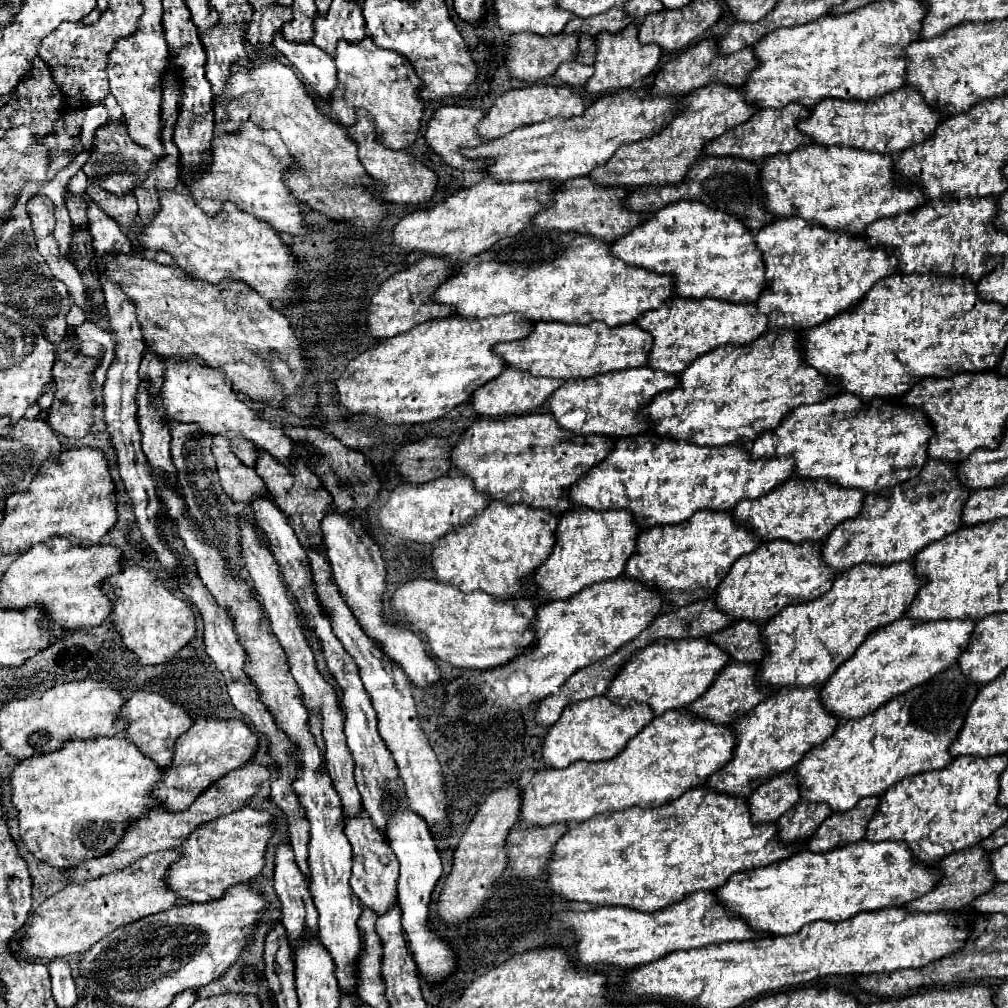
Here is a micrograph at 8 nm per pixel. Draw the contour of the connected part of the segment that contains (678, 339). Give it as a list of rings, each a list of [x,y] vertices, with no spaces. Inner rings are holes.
[[[671,298],[661,308],[641,314],[635,324],[653,336],[653,348],[647,356],[647,366],[669,374],[683,372],[695,356],[707,354],[721,344],[745,346],[757,340],[767,330],[767,320],[757,314],[753,304],[735,304],[715,298]]]

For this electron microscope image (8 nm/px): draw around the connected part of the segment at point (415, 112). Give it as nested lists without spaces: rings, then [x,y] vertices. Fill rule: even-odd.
[[[365,36],[359,42],[339,40],[333,60],[339,82],[327,100],[331,114],[343,126],[351,126],[355,122],[355,108],[365,108],[373,116],[373,126],[383,146],[389,146],[391,150],[403,150],[415,142],[417,130],[421,126],[423,102],[415,94],[419,88],[419,76],[411,68],[409,60],[399,56],[399,52],[375,46],[371,36]]]

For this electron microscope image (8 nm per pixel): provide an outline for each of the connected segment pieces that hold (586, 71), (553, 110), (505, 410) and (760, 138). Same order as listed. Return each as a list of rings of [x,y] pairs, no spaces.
[[[563,62],[553,76],[559,78],[563,84],[577,88],[577,86],[583,86],[591,74],[593,74],[593,66],[585,66],[579,62]]]
[[[533,84],[529,88],[515,88],[509,90],[501,96],[497,96],[495,104],[487,110],[487,114],[481,118],[481,122],[477,124],[477,132],[481,138],[491,140],[491,138],[499,138],[505,136],[507,132],[519,128],[519,126],[527,126],[533,122],[543,122],[555,116],[561,118],[571,118],[581,114],[587,108],[587,102],[573,92],[569,86],[559,86],[559,84]]]
[[[505,368],[497,378],[489,380],[487,384],[483,384],[481,388],[477,388],[471,394],[469,404],[473,406],[473,410],[481,416],[513,416],[513,414],[527,414],[535,408],[539,408],[547,396],[561,386],[563,380],[551,380],[551,378],[535,378],[527,372],[519,372],[515,368]]]
[[[789,104],[783,110],[757,110],[747,122],[723,132],[703,146],[705,156],[735,156],[743,160],[757,162],[765,156],[773,156],[777,152],[793,152],[795,148],[807,144],[807,136],[797,130],[797,120],[809,116],[809,108],[801,104]]]

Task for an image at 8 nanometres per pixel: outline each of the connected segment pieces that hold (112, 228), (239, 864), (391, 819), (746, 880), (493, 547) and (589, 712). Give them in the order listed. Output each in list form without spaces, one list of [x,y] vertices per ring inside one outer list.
[[[87,198],[87,218],[95,252],[131,252],[131,242],[119,228],[119,222],[89,198]]]
[[[243,806],[219,820],[201,824],[179,846],[181,858],[165,870],[163,882],[183,900],[207,902],[223,896],[229,886],[255,878],[265,866],[265,848],[271,838],[269,822],[269,812]]]
[[[393,798],[383,800],[381,804],[383,804],[381,810],[387,816],[385,832],[389,838],[389,846],[399,860],[397,900],[399,900],[399,908],[403,912],[403,930],[407,932],[411,954],[413,954],[423,978],[429,980],[431,984],[437,984],[455,970],[455,956],[453,956],[451,948],[427,928],[427,916],[429,916],[427,906],[431,900],[431,892],[443,872],[441,858],[439,858],[439,852],[435,846],[435,838],[427,826],[427,822],[419,814],[415,814],[411,808],[407,808],[405,804],[395,802]]]
[[[861,840],[823,854],[799,850],[765,868],[737,872],[715,890],[715,898],[729,914],[743,918],[753,932],[795,934],[815,920],[841,922],[859,912],[903,906],[927,894],[935,880],[939,874],[915,862],[905,842]]]
[[[493,500],[487,508],[477,512],[471,524],[455,528],[435,542],[431,552],[435,580],[463,588],[463,592],[481,590],[495,598],[521,594],[523,584],[519,584],[519,580],[529,578],[551,554],[555,528],[557,518],[551,510]]]
[[[605,696],[569,704],[563,710],[561,718],[549,728],[543,740],[543,746],[541,746],[543,762],[551,768],[567,768],[571,762],[577,762],[577,760],[587,760],[587,762],[609,760],[617,756],[625,748],[625,744],[639,730],[643,730],[653,718],[655,714],[647,704],[631,702],[629,708],[621,708],[609,702]]]

